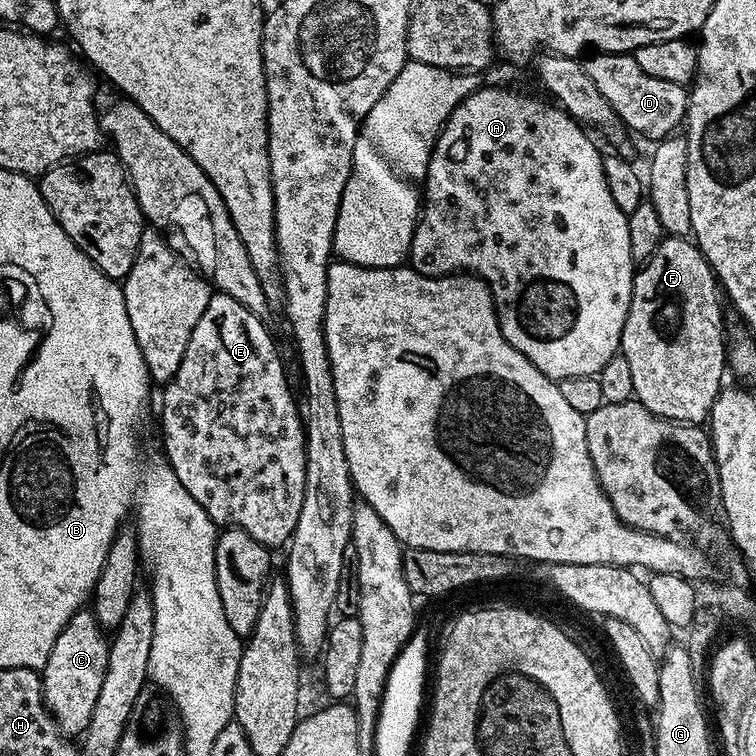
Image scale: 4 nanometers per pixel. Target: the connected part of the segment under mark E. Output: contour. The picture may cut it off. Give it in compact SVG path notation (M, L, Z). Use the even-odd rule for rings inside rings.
M217 291L206 306L206 314L198 318L198 326L194 326L194 334L190 334L190 342L186 346L186 354L182 358L182 366L178 366L178 374L163 385L164 392L164 452L166 463L178 474L178 482L186 486L190 498L198 502L206 510L208 517L217 526L231 526L246 530L259 544L269 550L287 545L292 539L292 531L298 526L298 514L302 510L302 498L306 486L306 450L304 449L304 422L298 400L292 397L288 389L288 380L284 377L284 364L276 353L276 344L268 333L269 325L260 320L242 302L230 298L225 292Z

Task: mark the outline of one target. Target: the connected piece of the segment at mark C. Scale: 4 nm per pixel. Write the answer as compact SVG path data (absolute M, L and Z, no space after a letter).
M81 610L75 612L70 618L70 622L60 631L58 638L54 642L54 650L42 669L42 691L44 702L52 719L55 720L57 728L65 737L79 737L88 731L88 723L94 710L94 702L98 702L98 690L102 690L102 678L108 669L108 646L109 641L104 640L105 633L96 622L96 617L91 611Z

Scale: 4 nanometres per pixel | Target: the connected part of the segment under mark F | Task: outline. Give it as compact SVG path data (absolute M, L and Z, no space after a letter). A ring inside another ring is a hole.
M668 236L660 241L654 254L632 277L632 297L622 326L619 351L630 362L634 377L634 396L646 410L664 420L679 420L699 425L709 419L726 372L724 312L720 309L722 292L708 260L691 239Z

